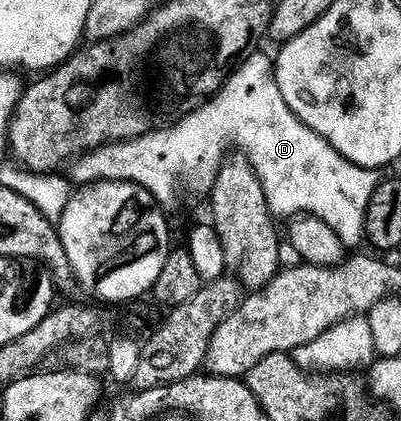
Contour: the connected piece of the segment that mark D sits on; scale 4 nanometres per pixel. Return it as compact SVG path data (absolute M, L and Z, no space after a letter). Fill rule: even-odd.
M263 53L251 54L228 75L233 82L241 82L241 86L229 86L229 90L233 90L233 102L229 102L229 106L237 106L237 110L241 110L241 114L237 114L237 130L241 130L241 142L245 142L249 150L253 150L253 159L249 162L257 170L262 182L270 213L278 219L285 218L284 220L294 216L312 216L323 220L347 248L364 243L365 217L375 192L382 184L382 171L368 170L347 161L327 139L300 122L295 112L291 112L287 100L283 100L283 92L279 92L275 62Z

